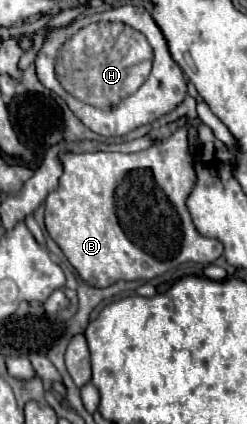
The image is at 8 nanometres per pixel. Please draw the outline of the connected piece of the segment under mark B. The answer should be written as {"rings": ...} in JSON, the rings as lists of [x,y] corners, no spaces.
{"rings":[[[178,128],[166,142],[142,152],[88,152],[64,154],[64,174],[54,192],[46,198],[46,230],[62,248],[80,278],[90,286],[106,288],[118,280],[150,280],[178,264],[198,262],[212,264],[222,256],[222,242],[202,236],[188,212],[186,200],[194,190],[196,172],[190,156],[186,128]]]}

